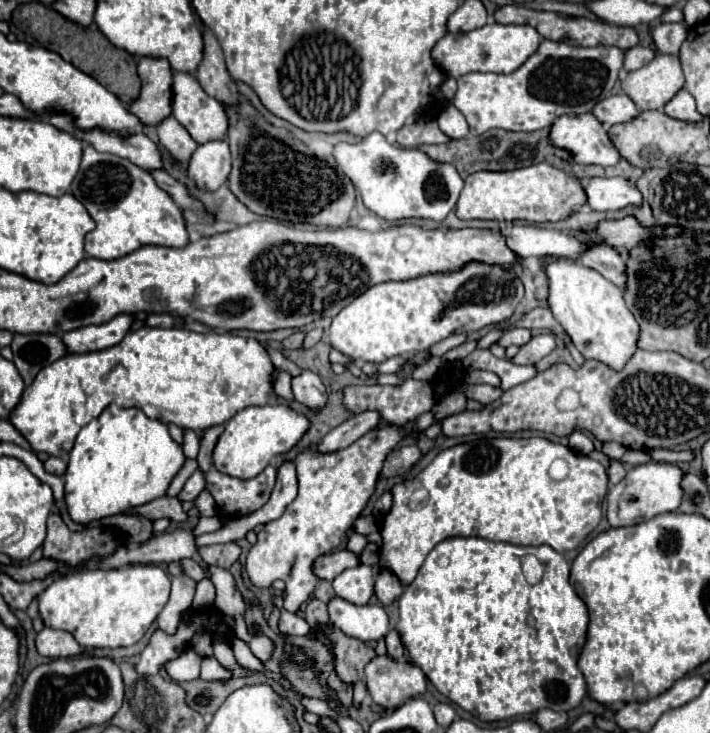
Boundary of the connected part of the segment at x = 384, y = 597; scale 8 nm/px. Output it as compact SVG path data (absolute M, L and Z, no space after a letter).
M382 572L382 574L378 574L378 578L376 578L374 592L376 592L376 598L378 598L384 606L388 606L388 604L396 602L396 600L402 596L404 586L400 584L400 580L398 580L394 574Z

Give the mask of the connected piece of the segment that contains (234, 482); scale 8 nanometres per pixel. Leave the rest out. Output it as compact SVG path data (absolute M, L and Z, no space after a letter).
M266 466L258 476L250 480L238 480L218 470L210 470L206 474L206 490L218 504L220 514L234 518L246 516L262 508L276 484L276 468Z

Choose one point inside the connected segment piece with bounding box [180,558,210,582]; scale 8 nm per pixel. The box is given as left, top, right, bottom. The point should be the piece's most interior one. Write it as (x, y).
(196, 571)

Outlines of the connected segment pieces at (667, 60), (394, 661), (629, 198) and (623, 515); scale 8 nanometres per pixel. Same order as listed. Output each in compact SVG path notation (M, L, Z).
M656 54L652 62L628 72L622 80L622 90L642 112L662 110L682 86L684 74L680 70L680 60L668 54Z
M394 628L386 634L386 646L388 646L388 654L372 658L370 664L366 666L366 686L376 704L384 708L398 708L402 702L414 696L422 696L426 692L426 674L412 662L398 662L404 658L404 646L400 634Z
M588 178L582 182L592 210L618 210L638 206L642 194L626 178Z
M646 462L646 464L634 466L620 484L610 486L610 490L608 490L608 496L606 496L608 522L614 528L616 526L634 526L634 524L646 522L658 514L674 512L682 500L682 488L680 488L682 474L684 472L678 466L664 464L664 462Z

